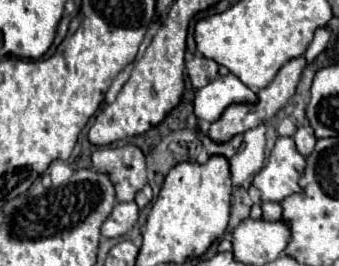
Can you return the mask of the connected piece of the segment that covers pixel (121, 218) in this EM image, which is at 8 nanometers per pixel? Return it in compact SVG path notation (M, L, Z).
M116 203L114 211L102 225L102 235L104 237L120 237L128 233L134 223L138 221L138 205L132 203Z

